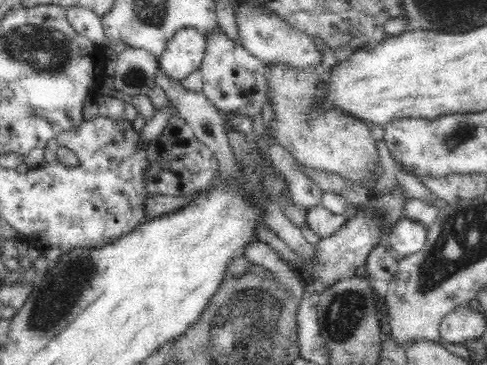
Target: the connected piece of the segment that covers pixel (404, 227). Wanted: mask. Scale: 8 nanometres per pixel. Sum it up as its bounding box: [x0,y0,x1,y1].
[388,218,427,258]

